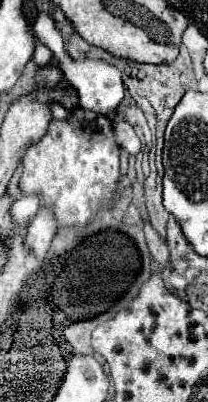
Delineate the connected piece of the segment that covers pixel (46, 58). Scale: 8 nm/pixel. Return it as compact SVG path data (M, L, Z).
M37 41L37 47L35 47L35 55L33 55L33 61L39 65L39 67L47 67L47 63L51 63L51 51Z

